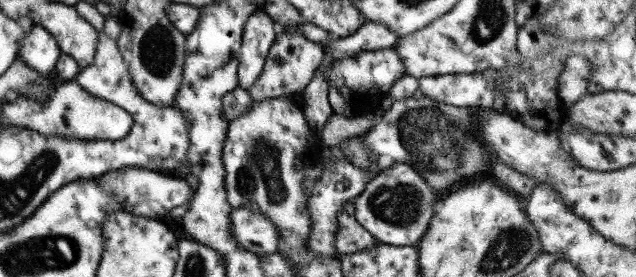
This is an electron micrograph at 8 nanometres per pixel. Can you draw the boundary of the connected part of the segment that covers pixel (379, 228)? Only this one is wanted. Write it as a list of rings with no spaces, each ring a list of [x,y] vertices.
[[[393,163],[370,178],[364,189],[352,200],[354,219],[369,231],[377,243],[391,246],[414,246],[420,242],[429,225],[435,206],[441,200],[412,165]]]

